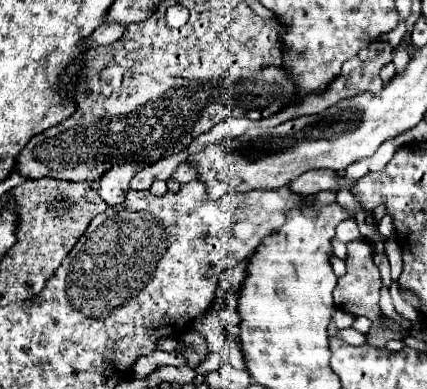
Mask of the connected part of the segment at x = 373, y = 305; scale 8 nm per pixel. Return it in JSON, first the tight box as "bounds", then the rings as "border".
{"bounds":[334,239,406,347],"border":[[[354,239],[352,243],[348,243],[348,261],[346,261],[346,269],[348,273],[338,279],[338,285],[334,289],[334,299],[338,303],[338,307],[350,315],[364,315],[372,321],[372,327],[368,331],[368,343],[376,345],[376,347],[384,347],[388,339],[404,339],[406,333],[400,331],[392,331],[386,329],[382,325],[382,311],[378,307],[378,299],[380,299],[380,271],[374,265],[374,247],[370,245],[370,241],[366,239]]]}

